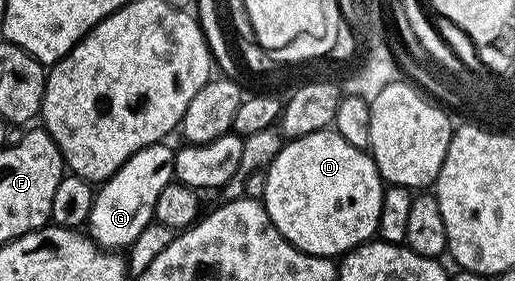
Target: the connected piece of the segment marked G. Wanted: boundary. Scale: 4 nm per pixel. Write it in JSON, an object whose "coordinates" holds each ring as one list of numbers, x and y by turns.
{"coordinates":[[163,141,140,149,140,153,128,157,128,161,124,161,124,165,120,165,120,169,116,169,116,173,112,173,112,177,97,188,88,224,88,234,99,247,129,249,140,236,140,233,143,233,145,227,155,222,156,201,159,199,164,185,168,185,174,179,175,148,169,147,168,144,169,142]]}

